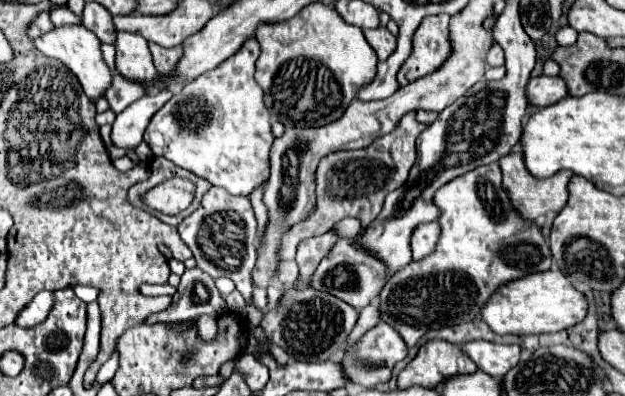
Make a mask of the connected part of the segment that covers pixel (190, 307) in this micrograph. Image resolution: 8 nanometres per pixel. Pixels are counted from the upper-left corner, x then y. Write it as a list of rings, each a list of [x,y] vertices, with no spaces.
[[[194,267],[194,269],[184,271],[170,307],[166,311],[150,315],[144,321],[144,325],[192,321],[200,317],[202,313],[218,317],[224,311],[228,311],[228,307],[214,285],[214,279],[206,275],[204,271],[198,271],[198,267]]]

